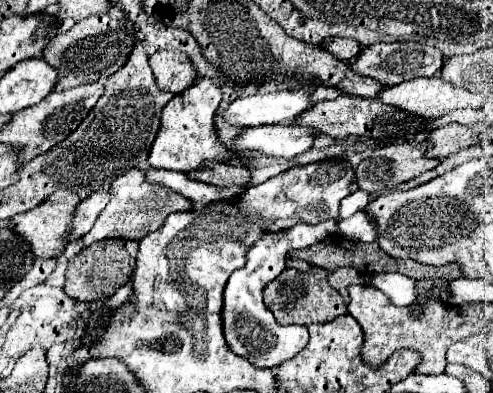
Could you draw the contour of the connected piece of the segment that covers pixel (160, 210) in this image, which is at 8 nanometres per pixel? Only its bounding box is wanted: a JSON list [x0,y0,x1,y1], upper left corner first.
[81,170,191,248]

